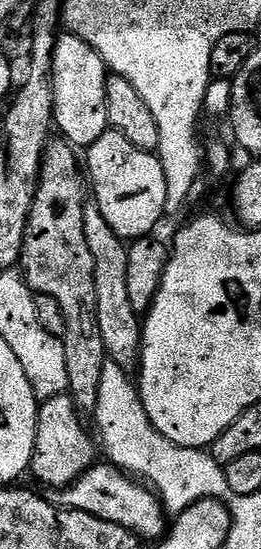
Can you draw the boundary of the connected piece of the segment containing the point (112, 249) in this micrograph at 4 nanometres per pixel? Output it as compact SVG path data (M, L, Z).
M88 204L83 210L83 219L85 243L89 243L89 251L93 254L93 271L97 283L97 323L101 323L101 339L105 339L105 351L110 361L131 371L139 363L143 331L140 314L135 313L129 304L127 245L124 238L118 237L113 227L105 223L105 215L101 215L98 205Z

